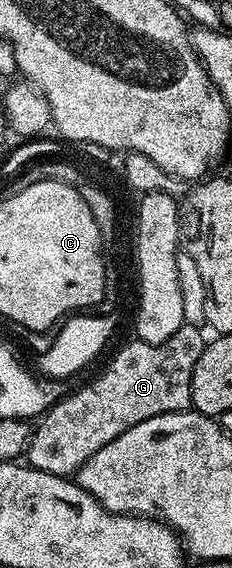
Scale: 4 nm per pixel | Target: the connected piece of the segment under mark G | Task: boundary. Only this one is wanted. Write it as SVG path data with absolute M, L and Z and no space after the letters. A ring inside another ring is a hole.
M184 322L168 340L148 344L131 340L114 354L99 378L79 388L75 394L53 403L37 419L24 451L24 458L35 470L63 476L77 475L78 469L104 444L116 440L128 428L136 428L152 416L170 414L190 406L192 372L203 354L203 329Z

